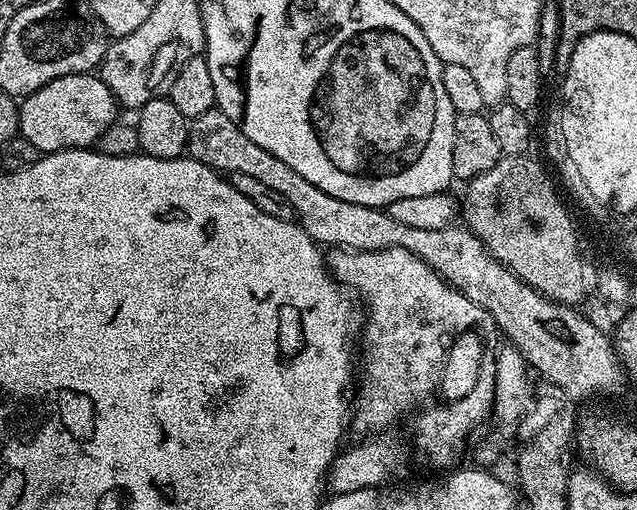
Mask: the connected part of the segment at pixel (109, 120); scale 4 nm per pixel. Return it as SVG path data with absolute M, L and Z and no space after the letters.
M91 72L53 78L41 90L22 97L19 104L19 135L29 138L40 154L63 152L67 148L91 148L101 134L116 123L117 101L103 77Z

